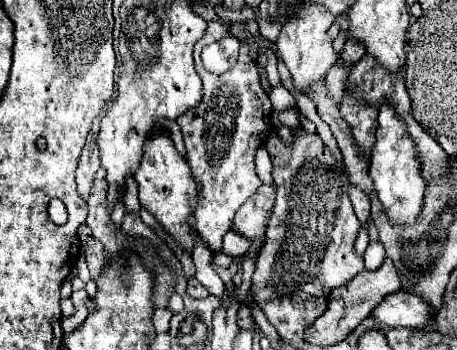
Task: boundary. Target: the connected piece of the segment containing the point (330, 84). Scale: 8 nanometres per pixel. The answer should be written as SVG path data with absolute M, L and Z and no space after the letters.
M337 53L337 62L330 68L326 76L328 91L331 92L331 97L336 103L342 101L344 95L345 80L351 70L351 66L344 66L341 53Z

